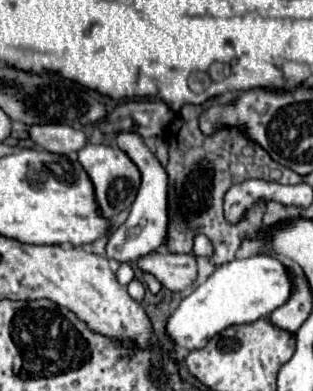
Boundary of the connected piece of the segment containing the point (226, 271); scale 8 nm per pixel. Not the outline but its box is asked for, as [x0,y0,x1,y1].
[167,254,293,348]

